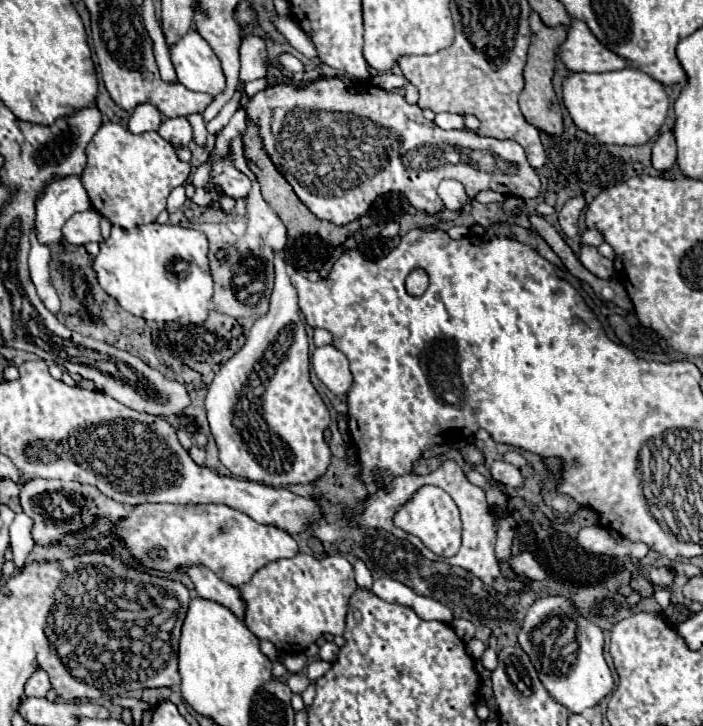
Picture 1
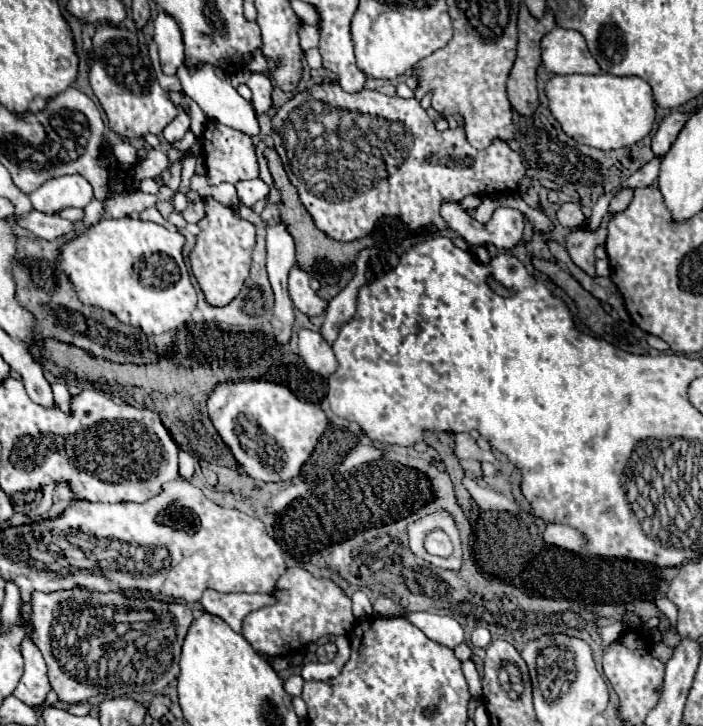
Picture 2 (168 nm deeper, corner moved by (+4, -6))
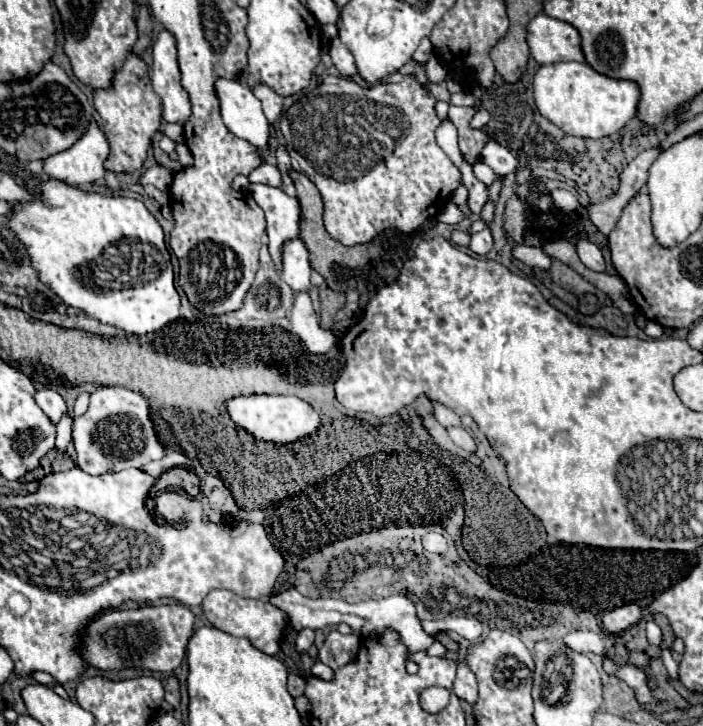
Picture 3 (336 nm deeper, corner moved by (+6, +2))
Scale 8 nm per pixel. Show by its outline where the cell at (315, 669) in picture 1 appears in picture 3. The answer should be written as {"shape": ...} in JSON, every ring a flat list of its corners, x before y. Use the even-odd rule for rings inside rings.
{"shape":[[317,660,315,666,311,668,311,674,317,676,317,678,321,678,321,680,333,680,333,676,335,676,333,670,331,670,329,666,325,666,323,662,319,662,319,660]]}

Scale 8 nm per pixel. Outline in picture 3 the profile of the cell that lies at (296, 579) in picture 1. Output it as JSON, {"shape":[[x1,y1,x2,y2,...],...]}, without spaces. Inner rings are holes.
{"shape":[[211,590,207,594,207,598,201,602,201,610,215,628,219,628,231,636,247,638,257,650,261,650,265,654,273,656,279,652,279,638,281,638,281,632,287,626,289,618,277,606,263,604,259,600,247,600,229,590]]}

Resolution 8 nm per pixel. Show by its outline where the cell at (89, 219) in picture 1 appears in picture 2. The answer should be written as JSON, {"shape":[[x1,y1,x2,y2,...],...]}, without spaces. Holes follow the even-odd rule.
{"shape":[[33,210,25,220,17,220,17,222,25,230,31,230,37,238,43,240,61,240,75,230,75,224,71,220,65,220,61,216,47,216,37,210]]}

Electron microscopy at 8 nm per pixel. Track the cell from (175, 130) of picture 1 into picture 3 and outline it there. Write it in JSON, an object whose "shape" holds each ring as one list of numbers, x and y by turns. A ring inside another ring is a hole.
{"shape":[[161,30,157,40,153,42,151,84,155,94,161,98,163,118,167,122,185,124,191,116,191,100,185,88,181,86,175,38,167,30]]}

